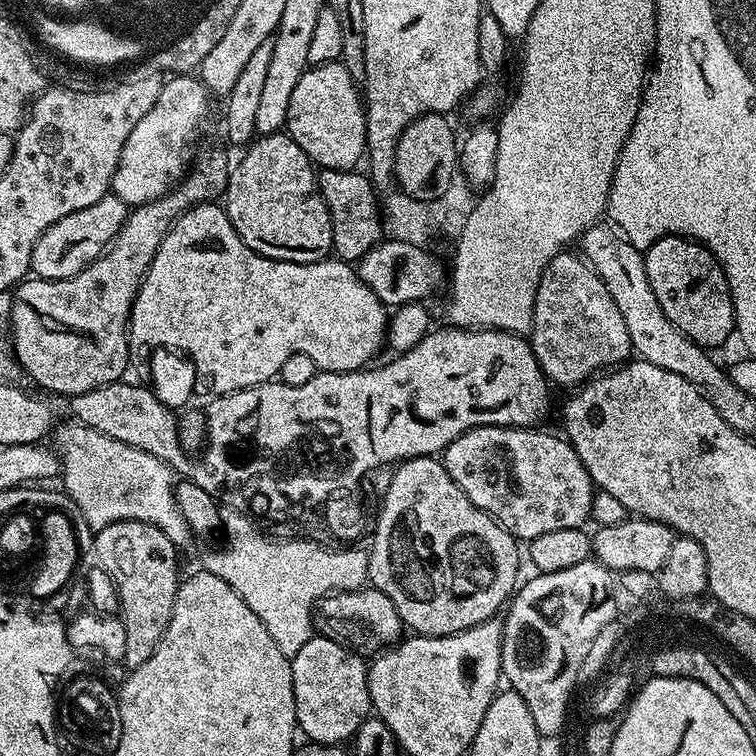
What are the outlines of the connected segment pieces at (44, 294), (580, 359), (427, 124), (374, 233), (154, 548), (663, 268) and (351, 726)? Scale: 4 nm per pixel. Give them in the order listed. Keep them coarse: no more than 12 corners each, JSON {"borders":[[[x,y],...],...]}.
{"borders":[[[195,153],[74,278],[11,293],[37,389],[71,398],[127,368],[128,319],[172,224],[216,202],[230,160]],[[583,255],[544,267],[530,343],[553,385],[579,386],[633,350]],[[447,115],[419,116],[398,138],[394,180],[410,198],[445,193],[458,172]],[[320,168],[332,252],[359,262],[386,232],[363,171]],[[146,522],[99,529],[125,669],[158,646],[180,588],[177,545]],[[664,236],[644,252],[666,318],[700,348],[736,326],[705,244]],[[314,634],[291,657],[299,731],[351,741],[372,712],[365,657]]]}

